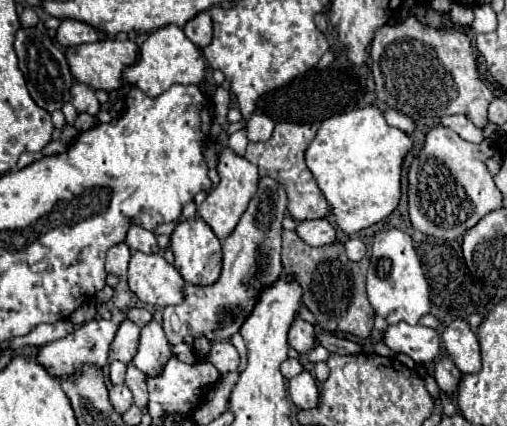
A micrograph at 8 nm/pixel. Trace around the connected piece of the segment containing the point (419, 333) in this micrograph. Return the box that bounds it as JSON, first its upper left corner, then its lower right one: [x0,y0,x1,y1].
[380,322,440,362]

